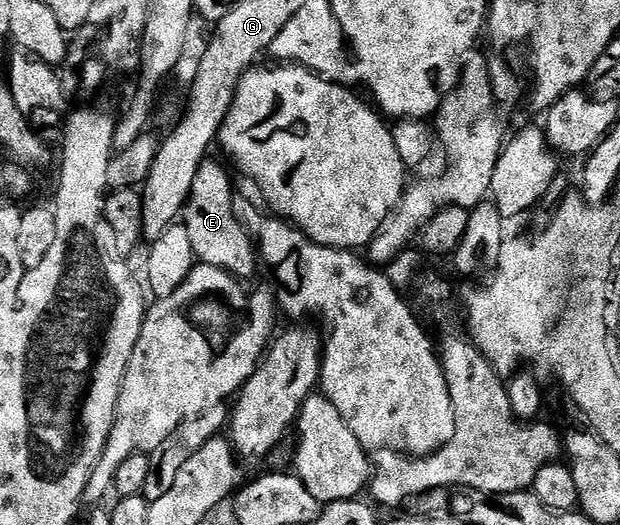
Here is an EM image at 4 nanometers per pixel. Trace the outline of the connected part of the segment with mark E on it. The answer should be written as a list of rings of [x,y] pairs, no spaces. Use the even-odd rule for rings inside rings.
[[[206,158],[196,171],[195,182],[191,182],[191,194],[185,204],[183,223],[187,236],[191,238],[193,255],[200,263],[215,266],[234,278],[256,274],[259,257],[255,251],[255,240],[249,235],[235,200],[233,204],[233,180],[219,161]]]

